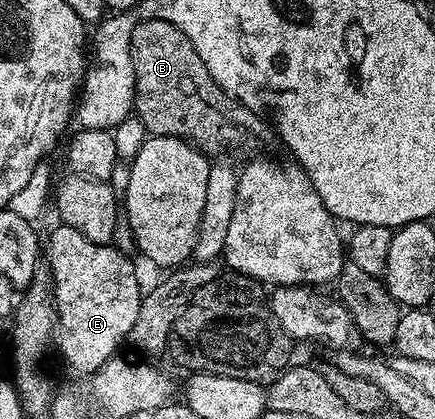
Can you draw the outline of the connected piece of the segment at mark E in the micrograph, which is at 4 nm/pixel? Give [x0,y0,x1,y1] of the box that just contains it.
[44,225,144,377]

